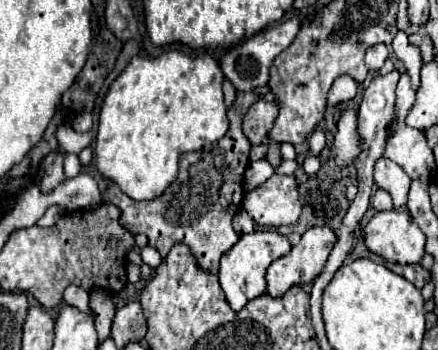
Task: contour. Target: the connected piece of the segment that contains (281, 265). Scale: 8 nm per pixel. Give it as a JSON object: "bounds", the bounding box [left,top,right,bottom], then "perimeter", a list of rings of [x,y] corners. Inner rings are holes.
{"bounds":[266,226,336,296],"perimeter":[[[312,226],[304,232],[304,236],[300,238],[300,242],[296,246],[292,246],[290,254],[274,260],[266,272],[266,280],[268,280],[268,294],[270,296],[282,296],[290,286],[294,284],[306,284],[312,282],[324,268],[328,254],[332,252],[336,244],[336,232],[330,226]]]}

